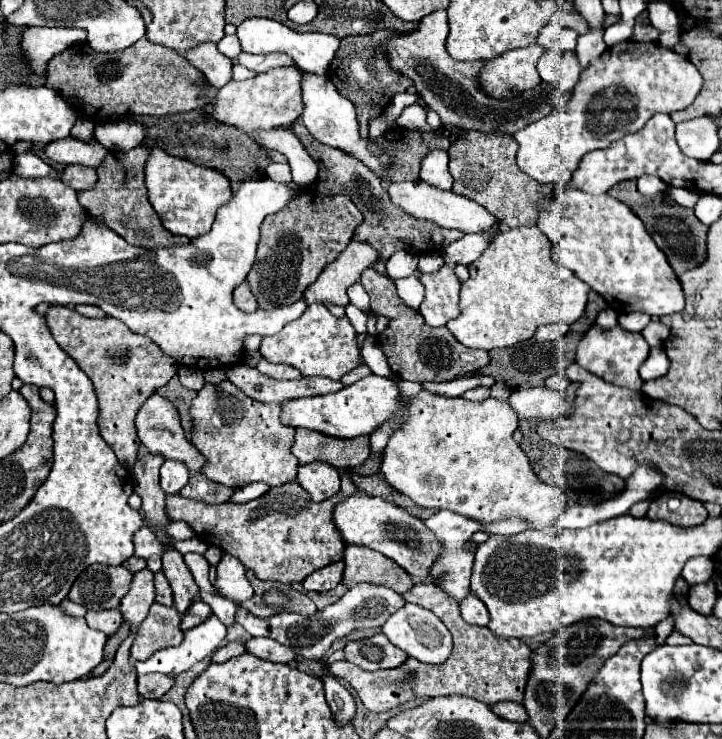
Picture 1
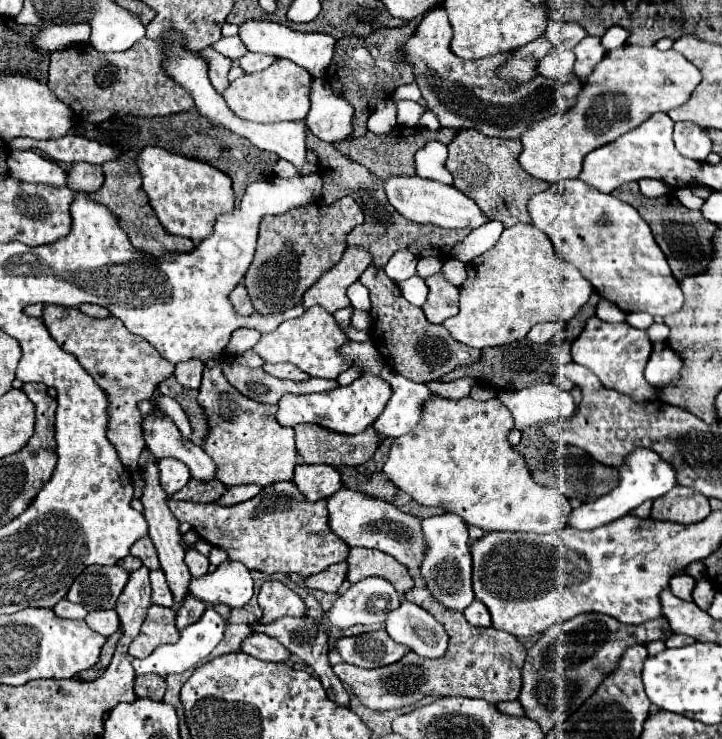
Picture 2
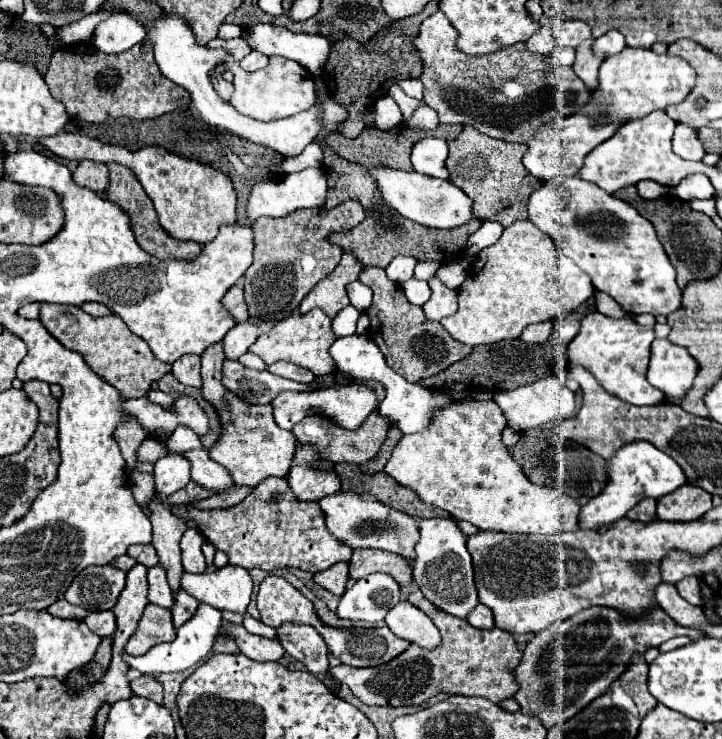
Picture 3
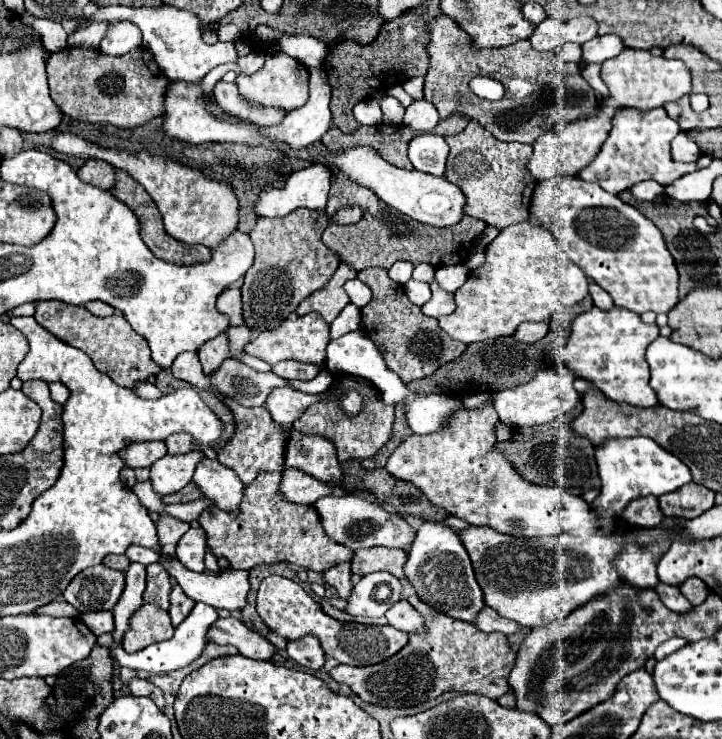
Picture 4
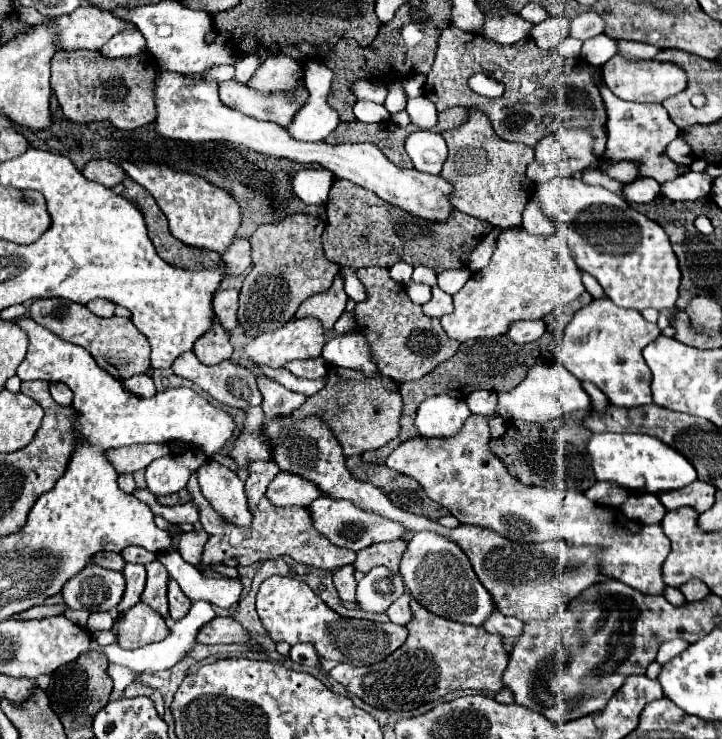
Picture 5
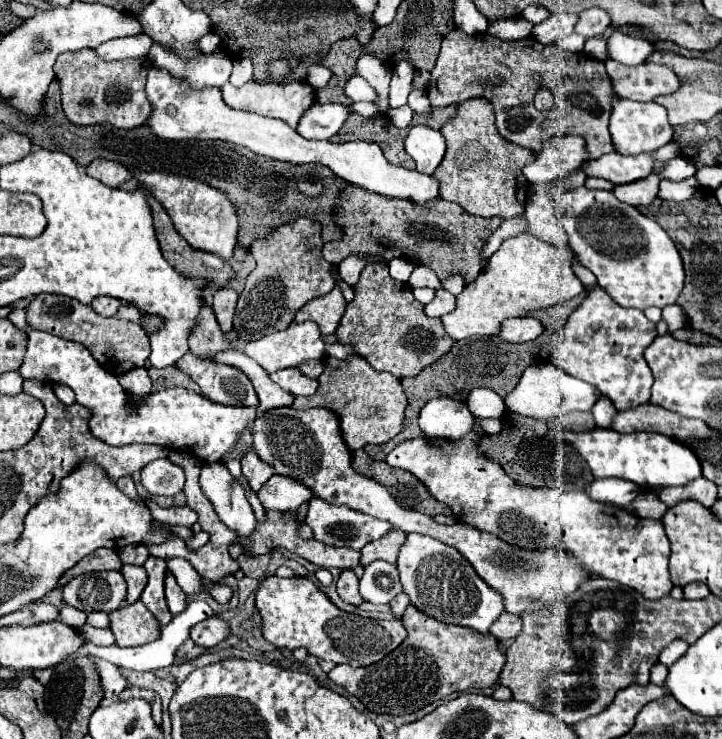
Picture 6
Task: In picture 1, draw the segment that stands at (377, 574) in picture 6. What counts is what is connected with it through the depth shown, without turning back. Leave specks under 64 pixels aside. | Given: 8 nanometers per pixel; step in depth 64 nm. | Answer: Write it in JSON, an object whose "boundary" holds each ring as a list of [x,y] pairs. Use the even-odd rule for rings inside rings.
{"boundary":[[[364,582],[360,586],[352,586],[342,598],[338,598],[338,602],[326,606],[324,610],[318,610],[314,616],[282,612],[270,618],[256,618],[244,608],[238,608],[236,622],[240,622],[252,636],[274,638],[284,646],[290,646],[298,656],[306,660],[322,662],[326,650],[332,646],[336,638],[342,638],[348,632],[360,628],[378,628],[388,620],[390,614],[394,614],[402,606],[404,606],[404,598],[398,592],[392,592],[388,586],[372,586]],[[324,674],[322,678],[324,682],[324,692],[326,692],[326,700],[330,704],[330,710],[334,714],[334,718],[338,722],[348,722],[350,718],[354,718],[354,712],[356,712],[356,704],[354,704],[354,698],[352,694],[338,682],[334,680],[332,674]]]}

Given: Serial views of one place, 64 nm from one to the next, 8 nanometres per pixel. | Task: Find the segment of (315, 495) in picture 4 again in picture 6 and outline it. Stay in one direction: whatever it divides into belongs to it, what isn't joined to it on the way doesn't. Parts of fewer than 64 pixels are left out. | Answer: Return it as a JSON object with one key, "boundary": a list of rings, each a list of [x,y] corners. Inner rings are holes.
{"boundary":[[[272,476],[268,478],[268,482],[264,482],[264,486],[258,492],[258,500],[262,502],[262,506],[266,510],[278,510],[278,512],[288,512],[288,510],[296,510],[302,502],[310,500],[312,492],[288,478],[288,476]]]}

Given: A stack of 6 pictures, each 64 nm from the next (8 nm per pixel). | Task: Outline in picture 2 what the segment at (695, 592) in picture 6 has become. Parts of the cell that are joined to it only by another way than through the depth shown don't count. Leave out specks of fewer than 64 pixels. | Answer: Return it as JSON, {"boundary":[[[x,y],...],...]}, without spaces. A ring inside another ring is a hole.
{"boundary":[[[684,574],[684,576],[676,576],[672,578],[670,582],[670,588],[672,592],[682,598],[682,600],[692,600],[692,592],[694,592],[694,586],[696,586],[696,578]]]}

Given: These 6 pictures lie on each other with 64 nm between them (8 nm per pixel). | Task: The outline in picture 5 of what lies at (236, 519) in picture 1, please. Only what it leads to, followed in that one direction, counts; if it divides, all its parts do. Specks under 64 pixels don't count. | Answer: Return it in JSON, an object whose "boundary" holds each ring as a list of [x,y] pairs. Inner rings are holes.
{"boundary":[[[252,462],[252,464],[248,464],[248,472],[250,472],[250,476],[245,481],[245,490],[248,506],[250,506],[252,516],[254,516],[250,528],[238,528],[234,524],[228,524],[206,502],[204,494],[200,494],[196,472],[192,472],[192,476],[186,484],[188,492],[192,494],[192,504],[200,512],[200,524],[209,536],[206,548],[202,552],[202,558],[200,558],[200,572],[204,572],[204,574],[212,572],[216,564],[222,564],[222,560],[228,560],[232,556],[238,556],[240,564],[254,564],[258,560],[268,560],[268,558],[276,558],[276,556],[292,556],[296,562],[304,562],[308,566],[320,568],[320,570],[336,570],[340,566],[348,566],[348,564],[356,562],[356,552],[330,544],[326,538],[322,538],[314,530],[306,508],[300,508],[300,506],[278,508],[266,500],[266,496],[264,496],[266,486],[274,478],[274,474],[280,472],[274,462]]]}

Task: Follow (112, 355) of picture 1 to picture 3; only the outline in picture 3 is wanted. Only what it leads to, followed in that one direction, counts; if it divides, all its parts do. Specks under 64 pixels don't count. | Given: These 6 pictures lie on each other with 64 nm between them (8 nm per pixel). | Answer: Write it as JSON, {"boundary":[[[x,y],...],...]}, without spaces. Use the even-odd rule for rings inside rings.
{"boundary":[[[40,304],[40,318],[44,328],[66,348],[80,352],[88,366],[102,376],[106,382],[110,382],[114,388],[122,392],[126,398],[140,398],[146,396],[152,382],[160,380],[166,372],[170,372],[170,366],[156,360],[148,344],[132,334],[124,320],[120,320],[116,314],[94,318],[86,314],[78,306],[66,306],[66,304]],[[128,418],[120,428],[116,428],[116,442],[120,446],[120,452],[126,460],[126,466],[128,468],[134,468],[136,466],[136,448],[140,446],[140,442],[146,438],[142,426]]]}

